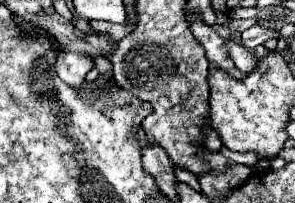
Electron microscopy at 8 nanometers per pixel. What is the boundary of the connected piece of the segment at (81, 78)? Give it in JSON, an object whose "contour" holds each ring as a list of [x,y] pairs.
{"contour":[[[62,54],[62,60],[56,62],[58,76],[68,82],[68,86],[82,86],[86,82],[86,74],[94,66],[94,60],[90,56],[78,56],[78,54]]]}

